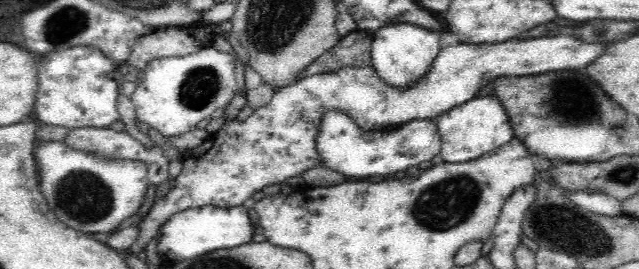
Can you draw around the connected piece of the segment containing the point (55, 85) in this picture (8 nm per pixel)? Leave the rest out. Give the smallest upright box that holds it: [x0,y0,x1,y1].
[34,47,120,129]

